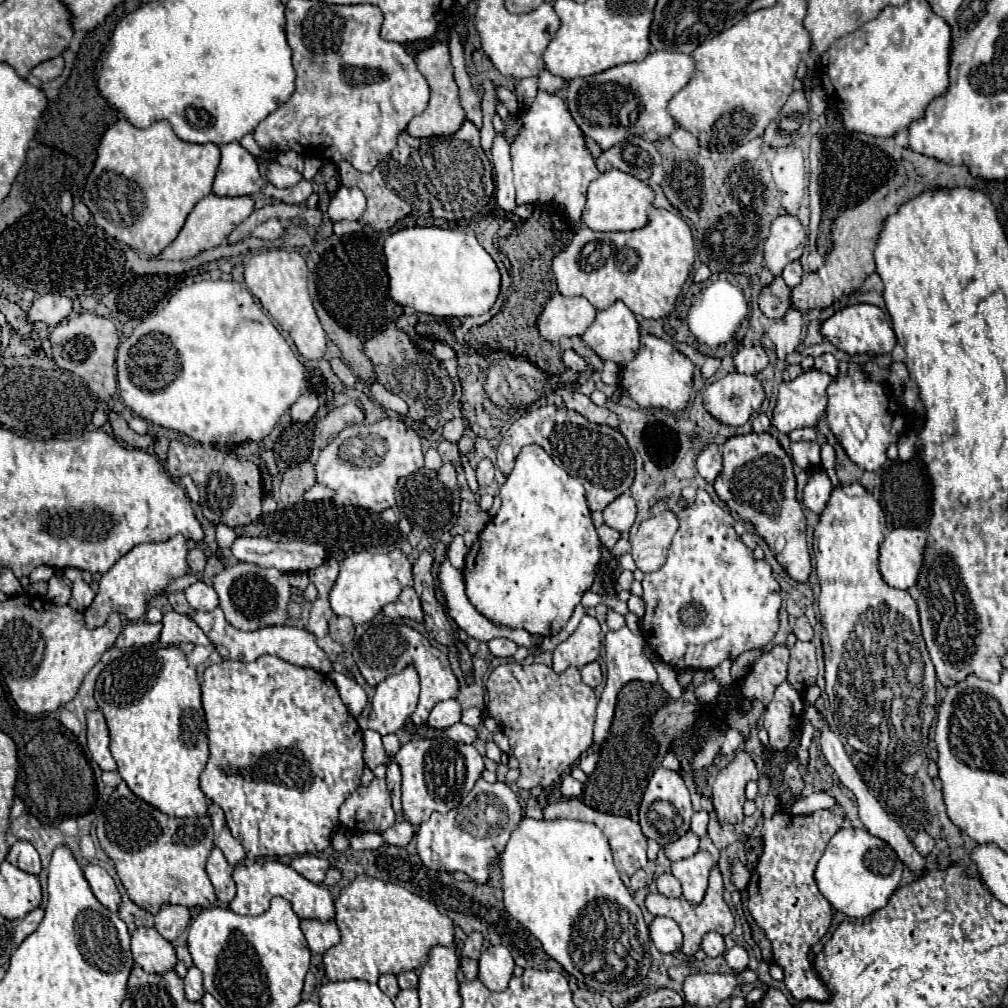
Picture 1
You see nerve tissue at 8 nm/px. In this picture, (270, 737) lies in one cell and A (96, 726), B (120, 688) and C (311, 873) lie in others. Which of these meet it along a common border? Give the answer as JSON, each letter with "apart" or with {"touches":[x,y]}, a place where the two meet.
{"A":"apart","B":{"touches":[207,739]},"C":{"touches":[306,854]}}

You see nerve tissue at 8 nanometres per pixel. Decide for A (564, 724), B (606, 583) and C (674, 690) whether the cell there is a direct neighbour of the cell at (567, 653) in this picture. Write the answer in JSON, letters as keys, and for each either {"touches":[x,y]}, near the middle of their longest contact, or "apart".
{"A":{"touches":[565,670]},"B":"apart","C":"apart"}

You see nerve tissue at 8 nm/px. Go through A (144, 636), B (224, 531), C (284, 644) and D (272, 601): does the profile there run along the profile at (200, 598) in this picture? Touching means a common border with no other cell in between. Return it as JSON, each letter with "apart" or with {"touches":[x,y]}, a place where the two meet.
{"A":"apart","B":"apart","C":{"touches":[204,611]},"D":{"touches":[216,594]}}

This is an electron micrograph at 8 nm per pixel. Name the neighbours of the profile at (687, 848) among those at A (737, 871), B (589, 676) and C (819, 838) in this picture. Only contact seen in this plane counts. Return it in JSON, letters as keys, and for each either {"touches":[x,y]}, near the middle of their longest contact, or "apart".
{"A":"apart","B":"apart","C":"apart"}

